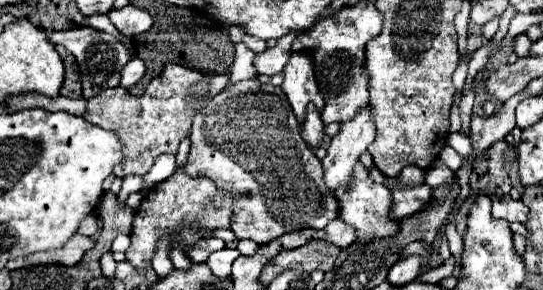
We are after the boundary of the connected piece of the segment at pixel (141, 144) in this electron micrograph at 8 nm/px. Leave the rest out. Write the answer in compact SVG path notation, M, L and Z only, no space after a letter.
M169 63L165 65L163 73L149 83L145 95L133 97L123 87L105 89L97 97L87 101L87 111L83 115L89 123L101 125L103 129L117 133L119 141L123 143L123 159L119 165L113 167L113 173L117 177L145 175L161 153L177 153L179 143L191 131L193 117L217 93L221 93L227 83L227 73L203 73L197 69Z

